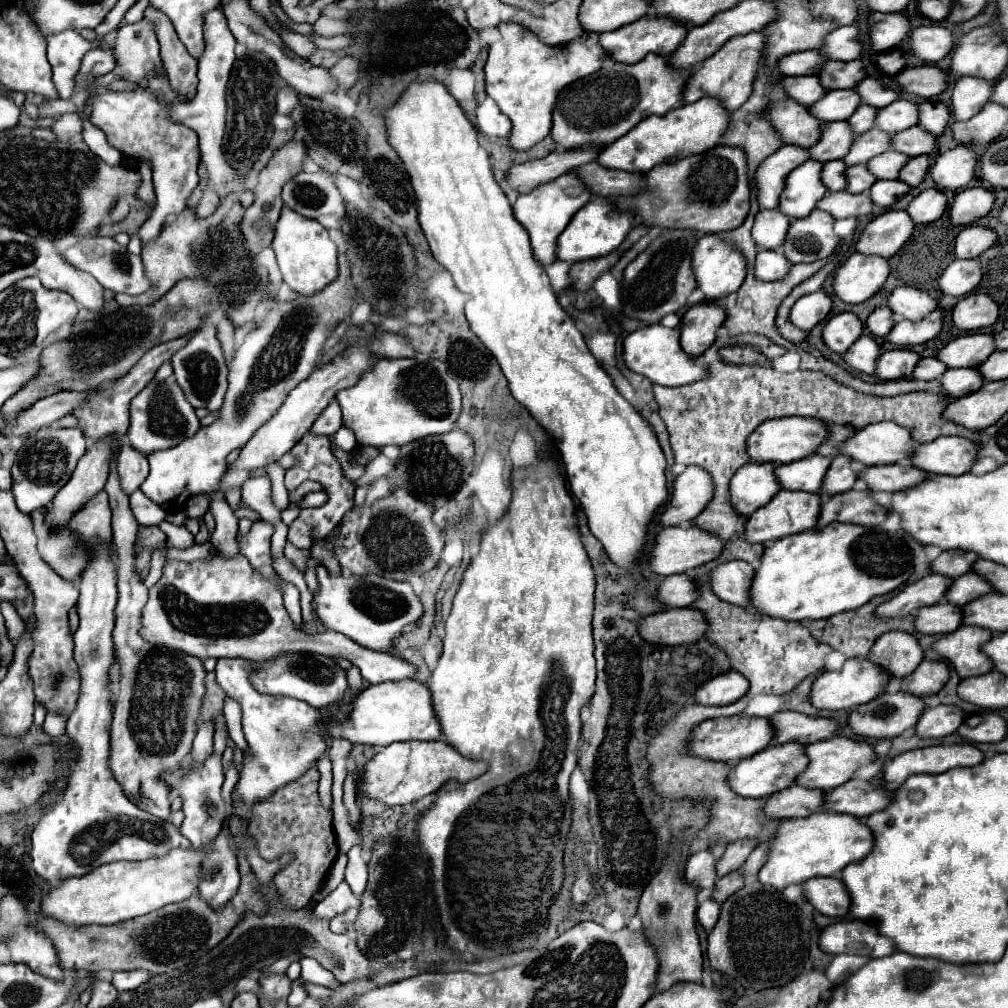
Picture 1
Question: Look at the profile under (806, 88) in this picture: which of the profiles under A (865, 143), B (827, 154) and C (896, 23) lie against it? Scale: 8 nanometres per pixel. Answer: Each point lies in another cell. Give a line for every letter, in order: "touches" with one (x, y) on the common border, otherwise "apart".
A: apart
B: apart
C: apart

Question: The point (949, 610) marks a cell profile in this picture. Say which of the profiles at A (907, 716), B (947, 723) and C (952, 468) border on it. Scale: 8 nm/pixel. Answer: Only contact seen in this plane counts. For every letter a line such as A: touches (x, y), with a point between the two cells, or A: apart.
A: apart
B: apart
C: apart

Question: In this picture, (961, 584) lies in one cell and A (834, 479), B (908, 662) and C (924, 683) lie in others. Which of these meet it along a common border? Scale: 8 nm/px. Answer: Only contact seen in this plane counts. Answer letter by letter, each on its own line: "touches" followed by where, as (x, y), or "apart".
A: apart
B: apart
C: apart

